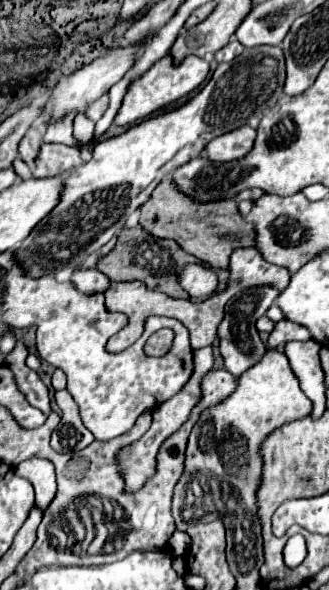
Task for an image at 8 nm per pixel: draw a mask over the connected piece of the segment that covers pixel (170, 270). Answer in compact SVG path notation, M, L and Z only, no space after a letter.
M135 227L135 229L127 229L125 233L121 233L117 237L113 251L97 259L97 269L105 273L111 281L135 281L137 279L137 281L143 281L149 289L163 291L165 295L171 295L171 297L189 299L189 295L177 283L177 273L189 263L197 263L197 259L185 253L175 241L157 239L149 235L147 231L143 231L141 227Z

